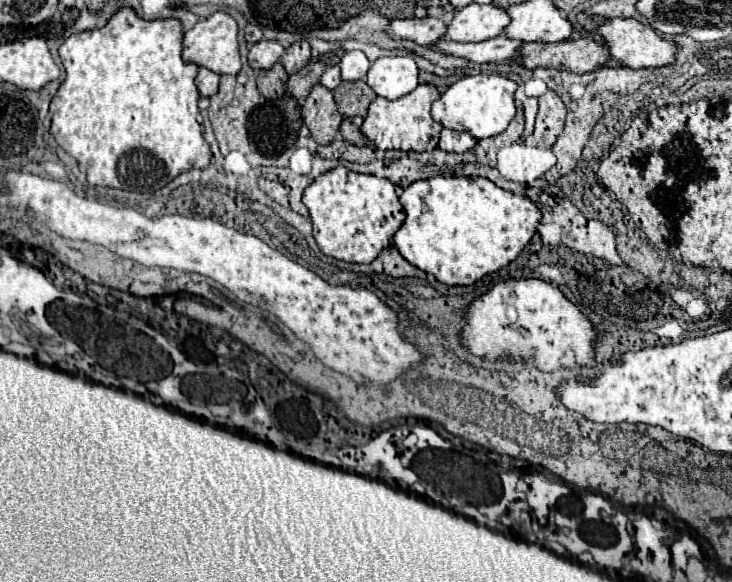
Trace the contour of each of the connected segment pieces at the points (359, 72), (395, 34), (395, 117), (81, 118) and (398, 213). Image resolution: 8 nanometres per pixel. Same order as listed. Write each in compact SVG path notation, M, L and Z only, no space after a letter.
M354 50L346 52L338 66L342 72L342 80L362 80L370 68L370 60L364 56L364 52Z
M404 18L404 20L390 20L386 26L386 34L398 40L412 40L422 46L430 46L440 40L446 32L446 24L438 18Z
M420 84L414 92L408 96L402 96L400 100L386 100L376 98L372 100L368 108L368 116L362 122L362 134L380 150L414 150L414 152L430 152L438 146L440 130L442 126L432 120L430 106L434 100L438 100L440 94L432 84Z
M130 8L118 10L110 22L100 28L100 30L88 30L80 34L72 34L66 42L60 46L60 58L66 68L66 80L58 88L56 96L52 98L50 104L50 116L52 116L52 126L50 134L54 136L56 144L70 156L74 156L73 164L80 166L80 171L86 173L88 184L92 186L108 186L108 188L120 188L128 192L154 192L164 188L168 182L172 182L178 174L188 172L192 168L206 168L210 164L210 146L202 136L202 126L196 122L198 116L198 88L194 84L198 66L196 64L184 64L182 60L182 24L180 20L142 20L134 14Z
M338 166L310 184L304 190L304 206L310 210L314 238L326 256L342 262L370 264L392 240L402 226L406 214L398 202L396 188L386 178L356 174Z

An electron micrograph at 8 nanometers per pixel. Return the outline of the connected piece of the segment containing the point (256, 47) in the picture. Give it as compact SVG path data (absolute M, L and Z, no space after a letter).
M260 40L260 42L252 44L252 48L248 52L248 64L254 70L268 70L280 60L282 54L284 54L284 48L278 42Z

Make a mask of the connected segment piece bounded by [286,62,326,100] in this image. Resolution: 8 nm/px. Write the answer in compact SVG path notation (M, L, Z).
M314 62L314 64L304 66L300 72L292 74L288 78L288 84L286 84L288 86L288 92L296 100L304 100L310 94L310 88L320 82L320 76L322 76L324 70L326 70L326 66L322 62Z

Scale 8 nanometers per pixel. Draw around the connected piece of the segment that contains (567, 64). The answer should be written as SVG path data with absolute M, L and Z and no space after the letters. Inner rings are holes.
M592 38L562 40L552 44L522 44L520 64L524 68L556 68L576 74L594 72L608 60L608 48Z

